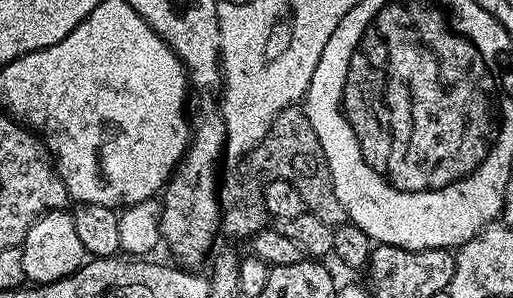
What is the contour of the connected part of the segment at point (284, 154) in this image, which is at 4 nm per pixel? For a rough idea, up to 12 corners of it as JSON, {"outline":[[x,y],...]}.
{"outline":[[303,108],[223,174],[222,229],[264,230],[264,189],[294,183],[305,210],[335,227],[348,213]]}

